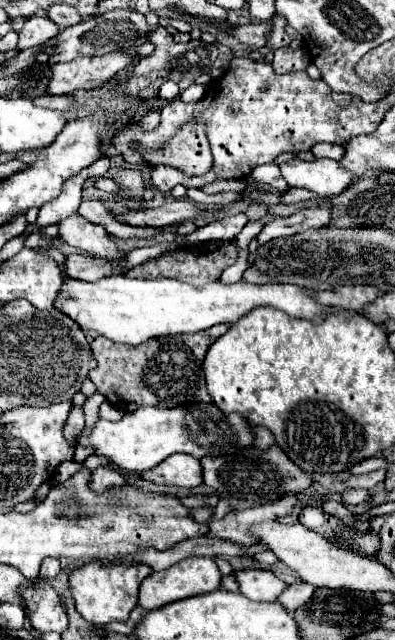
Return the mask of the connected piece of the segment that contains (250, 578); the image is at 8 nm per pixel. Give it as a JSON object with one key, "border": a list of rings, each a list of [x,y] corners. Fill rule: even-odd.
{"border":[[[241,570],[235,572],[235,578],[239,592],[257,602],[277,602],[277,596],[287,588],[287,584],[269,570]]]}

